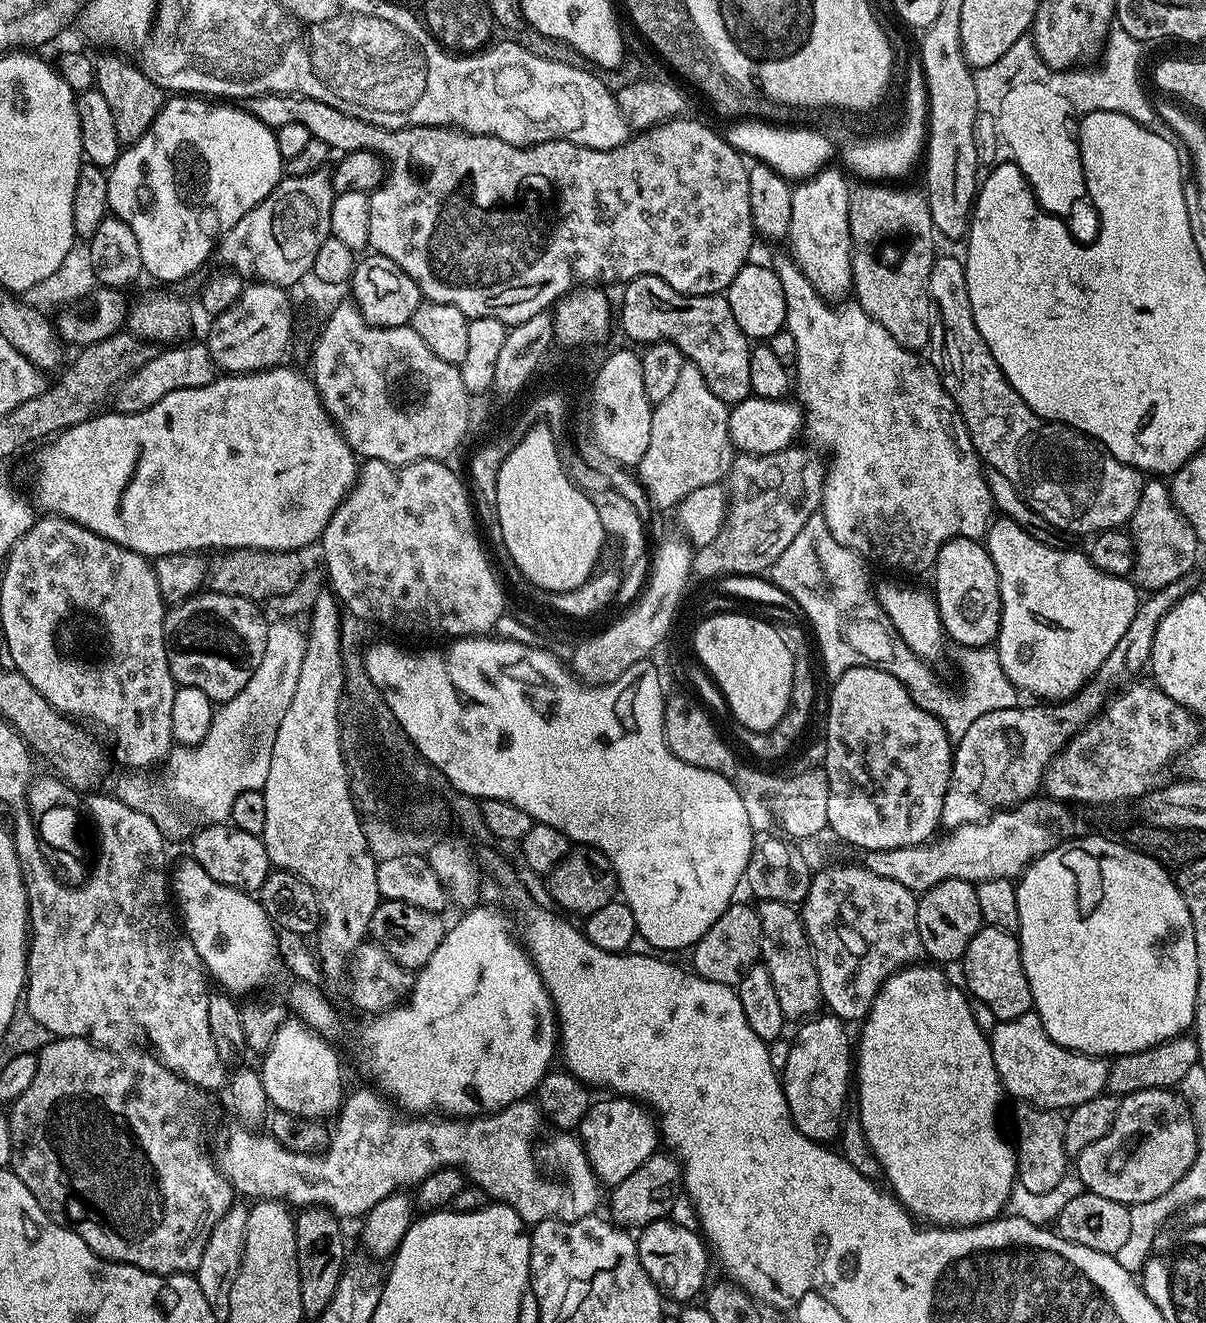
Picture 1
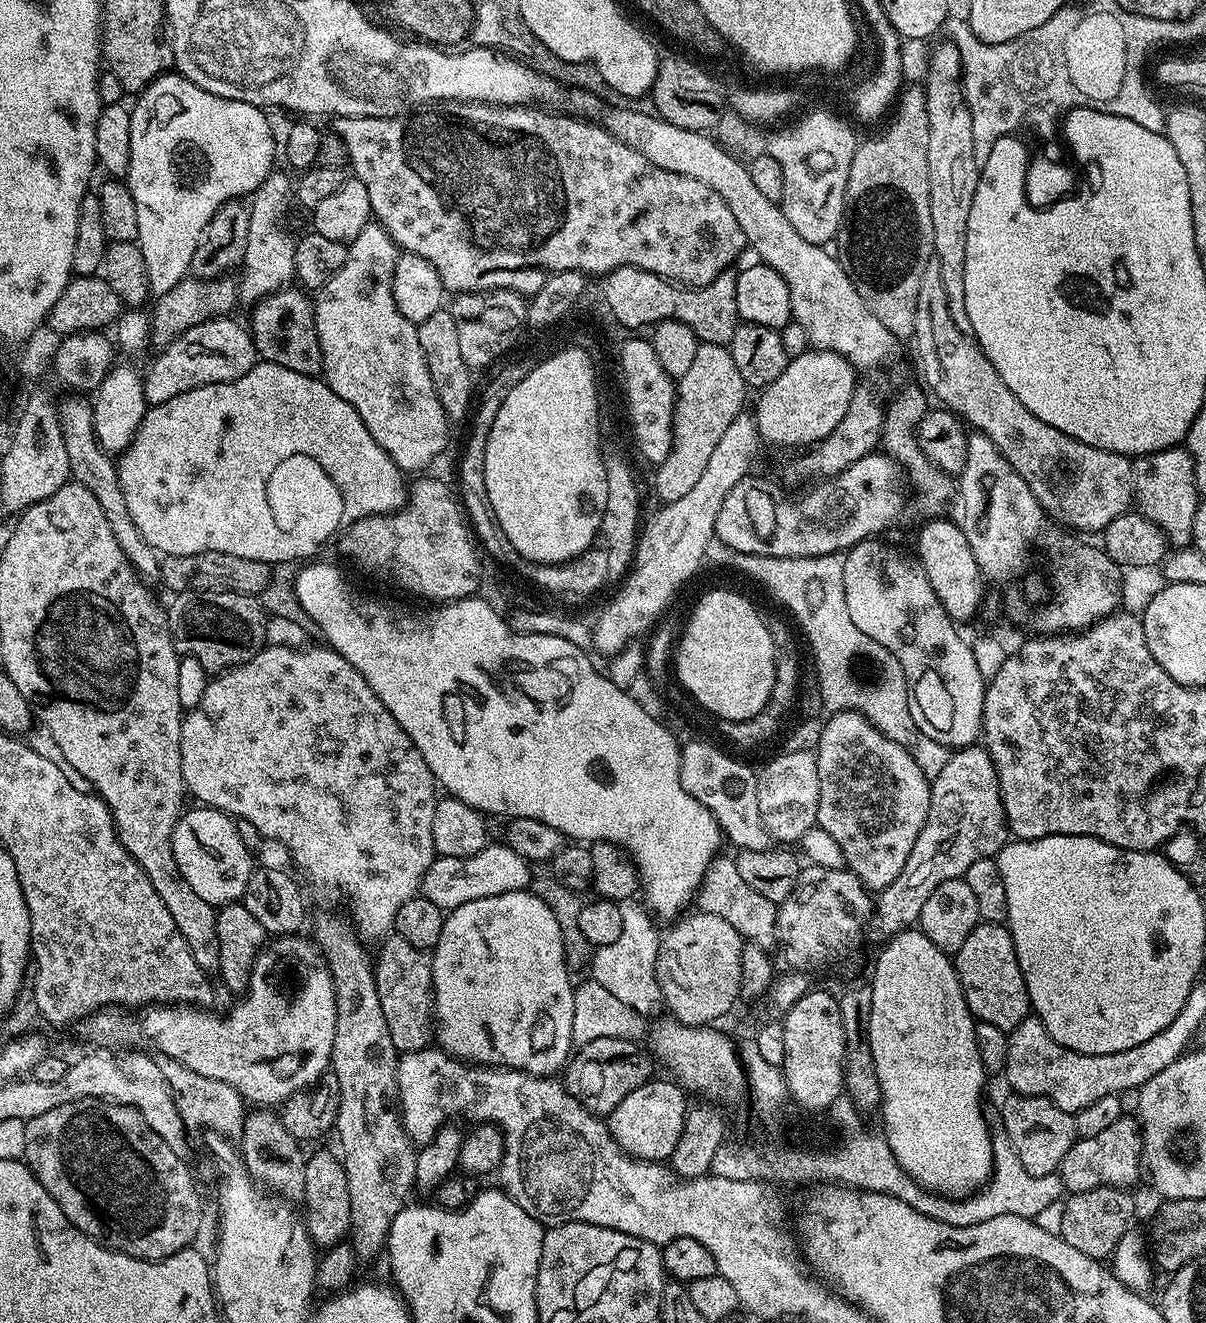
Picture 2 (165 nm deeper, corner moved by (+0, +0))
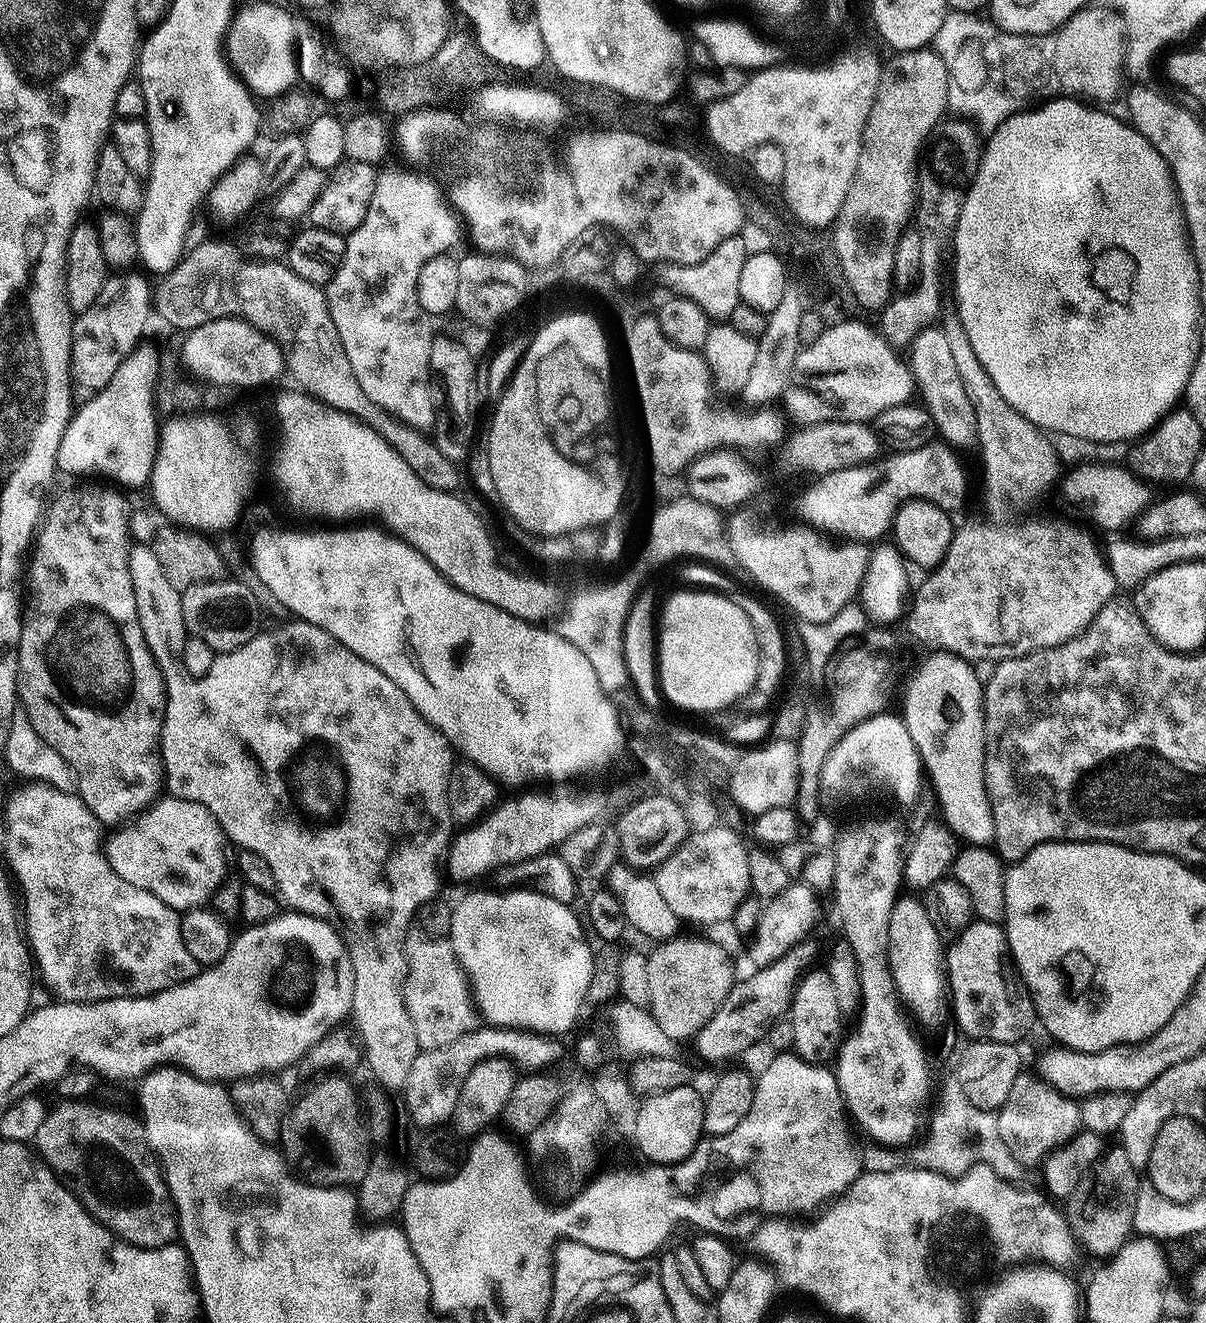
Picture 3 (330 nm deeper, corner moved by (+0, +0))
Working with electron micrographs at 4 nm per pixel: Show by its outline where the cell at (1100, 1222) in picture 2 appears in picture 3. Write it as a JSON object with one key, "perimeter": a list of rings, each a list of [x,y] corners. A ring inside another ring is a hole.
{"perimeter":[[[1109,1147],[1103,1156],[1092,1163],[1066,1201],[1066,1219],[1073,1241],[1079,1247],[1081,1244],[1092,1256],[1104,1256],[1100,1258],[1111,1258],[1123,1244],[1128,1243],[1134,1232],[1132,1223],[1140,1174],[1130,1162],[1124,1147],[1115,1147]]]}

